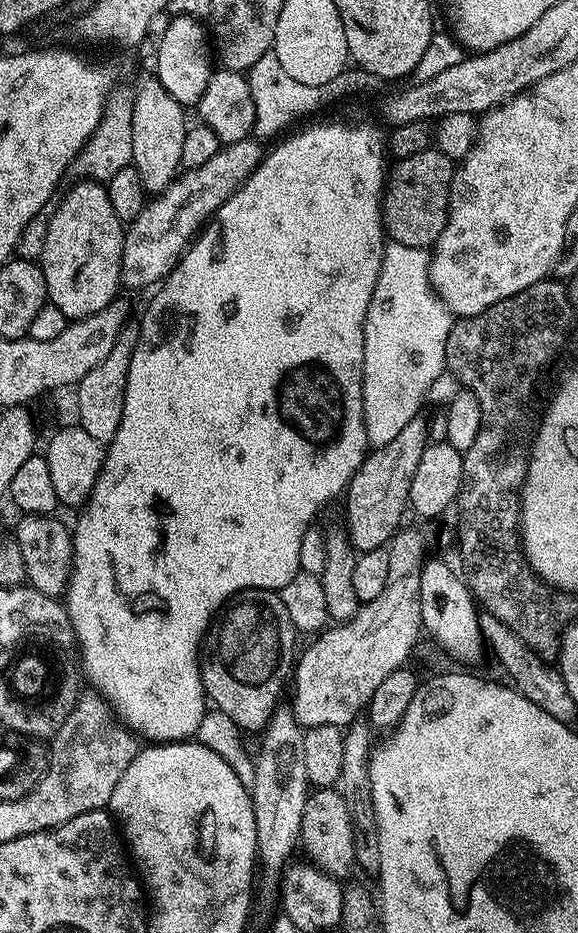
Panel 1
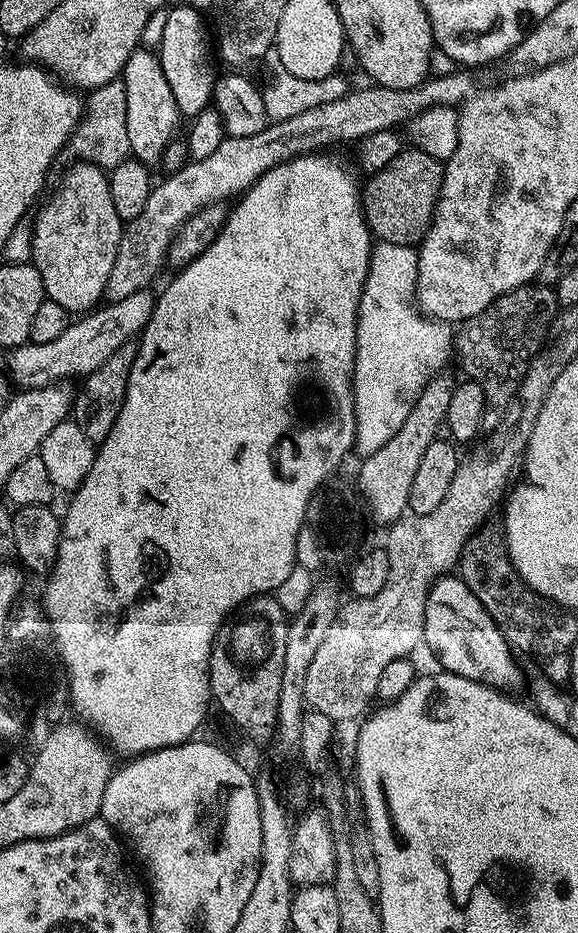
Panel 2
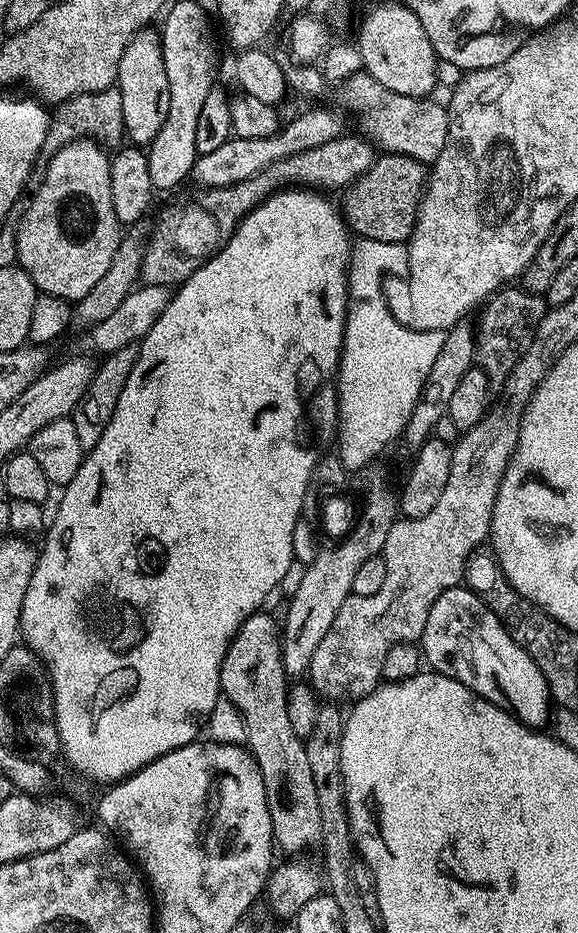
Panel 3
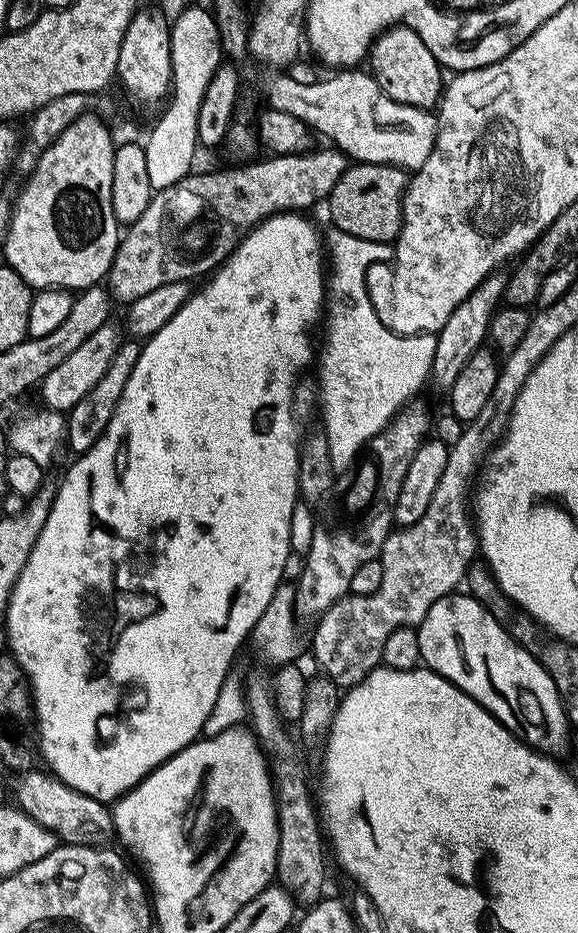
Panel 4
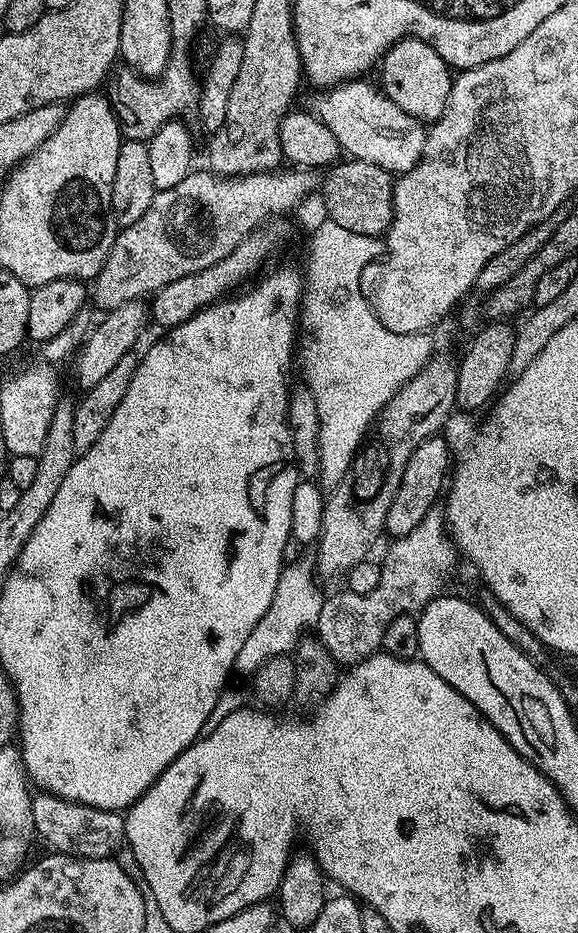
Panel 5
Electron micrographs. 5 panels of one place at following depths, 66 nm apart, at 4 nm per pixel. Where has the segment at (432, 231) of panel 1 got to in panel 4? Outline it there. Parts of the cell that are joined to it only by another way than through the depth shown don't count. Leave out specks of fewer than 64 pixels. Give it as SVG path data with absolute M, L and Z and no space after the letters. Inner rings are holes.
M353 163L344 171L342 178L338 178L334 190L327 198L326 207L333 220L331 223L346 234L354 234L354 238L366 238L366 242L392 244L404 225L404 191L408 188L409 179L409 173L401 167Z

